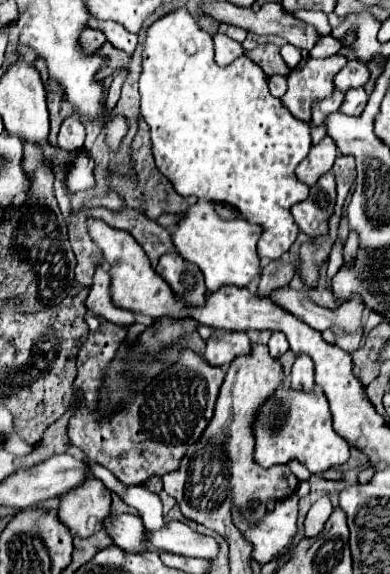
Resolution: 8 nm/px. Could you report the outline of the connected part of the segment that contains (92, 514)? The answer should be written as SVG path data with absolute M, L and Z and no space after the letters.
M86 477L82 485L60 497L58 517L78 537L90 537L102 529L102 521L110 515L112 491L94 477Z

